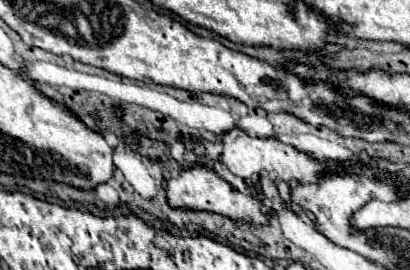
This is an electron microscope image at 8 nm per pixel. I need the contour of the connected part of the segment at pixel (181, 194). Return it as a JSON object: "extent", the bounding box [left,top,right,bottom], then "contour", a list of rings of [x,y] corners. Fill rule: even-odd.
{"extent":[166,169,268,223],"contour":[[[188,169],[182,171],[180,177],[168,179],[166,193],[168,193],[168,203],[172,207],[190,207],[190,209],[204,209],[204,211],[214,211],[220,215],[226,215],[230,219],[244,219],[244,221],[254,221],[254,223],[266,223],[268,215],[262,211],[260,199],[252,197],[254,187],[248,187],[248,193],[232,191],[230,183],[226,183],[222,177],[218,177],[212,169]]]}

